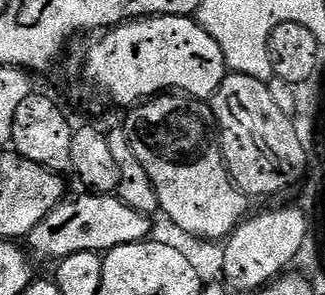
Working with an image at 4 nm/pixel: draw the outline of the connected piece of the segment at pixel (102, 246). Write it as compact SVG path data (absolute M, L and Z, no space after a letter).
M80 192L80 197L65 199L33 231L28 233L25 241L32 254L40 253L43 257L62 259L69 255L77 255L77 251L93 251L106 255L111 250L148 240L152 236L151 221L148 214L134 209L118 195L109 193Z

